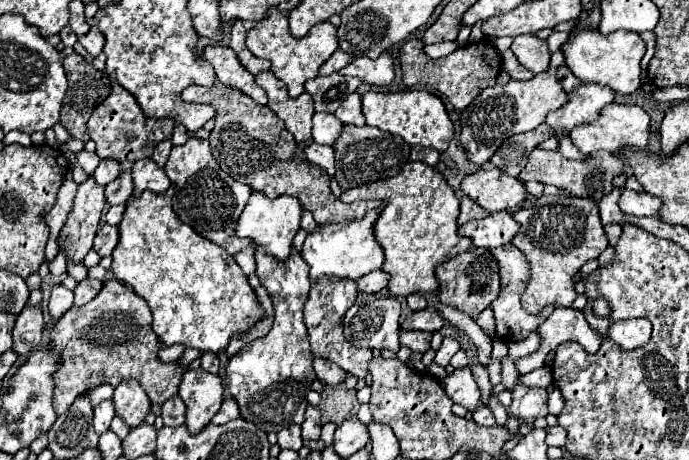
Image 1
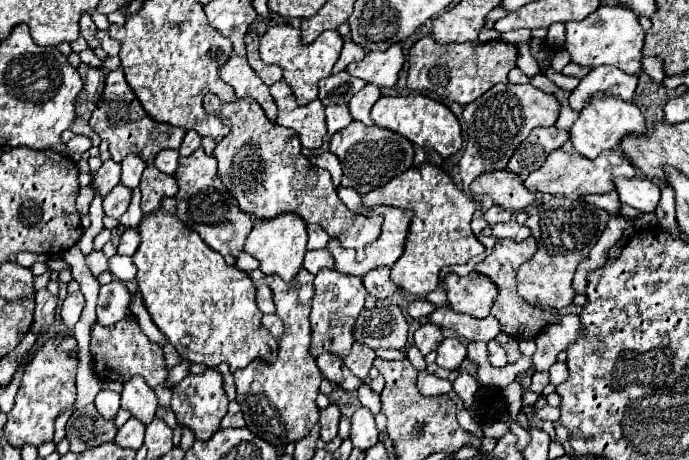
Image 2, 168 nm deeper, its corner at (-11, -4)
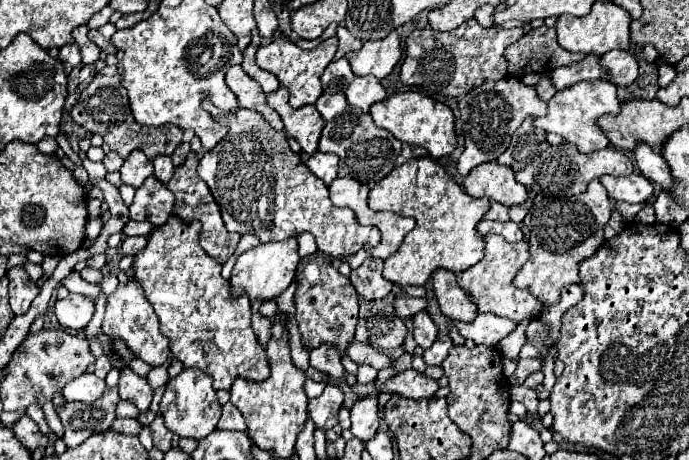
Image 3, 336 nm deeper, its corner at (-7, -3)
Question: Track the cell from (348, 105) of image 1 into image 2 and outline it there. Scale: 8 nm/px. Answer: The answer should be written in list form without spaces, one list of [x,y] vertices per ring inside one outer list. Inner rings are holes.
[[[365,84],[349,102],[349,110],[351,110],[351,116],[353,120],[359,120],[363,122],[365,126],[371,126],[373,120],[369,118],[369,112],[371,112],[371,106],[381,98],[381,92],[379,92],[379,86],[375,84]]]

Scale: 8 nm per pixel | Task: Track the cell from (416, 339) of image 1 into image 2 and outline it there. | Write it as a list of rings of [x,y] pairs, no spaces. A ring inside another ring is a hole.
[[[431,322],[423,324],[415,330],[415,346],[421,350],[423,356],[437,350],[441,342],[443,342],[443,332],[439,326],[435,326]]]

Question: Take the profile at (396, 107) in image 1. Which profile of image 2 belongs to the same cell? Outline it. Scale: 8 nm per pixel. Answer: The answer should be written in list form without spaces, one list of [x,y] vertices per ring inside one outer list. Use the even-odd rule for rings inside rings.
[[[409,94],[409,96],[397,96],[397,98],[381,96],[371,110],[371,120],[381,128],[389,128],[389,130],[405,136],[415,146],[433,148],[443,158],[449,158],[451,154],[455,154],[463,144],[461,126],[459,126],[459,120],[455,118],[455,114],[441,102],[435,102],[423,94]]]

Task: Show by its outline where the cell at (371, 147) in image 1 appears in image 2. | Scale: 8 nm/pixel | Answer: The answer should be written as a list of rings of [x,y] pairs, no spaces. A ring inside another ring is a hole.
[[[355,120],[351,122],[351,126],[333,134],[333,138],[329,140],[329,152],[335,152],[337,158],[343,162],[341,186],[351,186],[359,194],[367,194],[375,186],[387,184],[391,178],[413,166],[413,144],[407,138],[393,130],[365,126],[363,122]]]

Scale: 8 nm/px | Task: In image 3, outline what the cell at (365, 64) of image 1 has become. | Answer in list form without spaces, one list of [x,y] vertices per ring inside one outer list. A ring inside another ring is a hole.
[[[393,31],[381,41],[367,41],[359,51],[347,53],[355,77],[373,75],[377,79],[385,79],[393,67],[399,63],[403,51],[399,43],[399,33]]]

